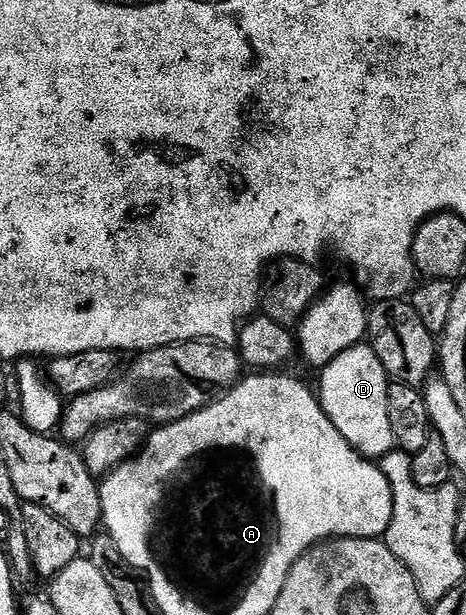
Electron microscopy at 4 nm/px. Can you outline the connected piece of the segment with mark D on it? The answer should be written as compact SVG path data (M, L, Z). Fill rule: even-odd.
M367 344L352 346L346 352L334 356L334 360L319 371L320 390L318 386L318 397L320 407L326 412L326 416L342 432L344 439L350 443L356 451L363 454L365 459L379 460L385 454L397 449L394 428L390 424L390 404L388 403L388 387L390 379L382 360Z

